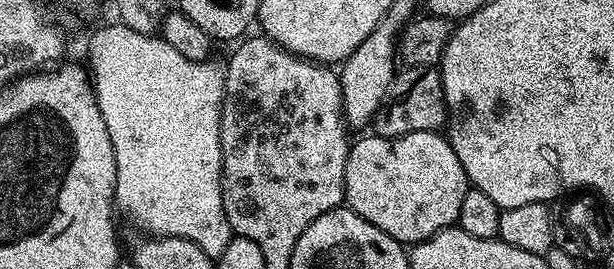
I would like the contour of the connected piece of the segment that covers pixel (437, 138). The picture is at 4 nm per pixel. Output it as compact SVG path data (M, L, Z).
M433 130L400 134L398 138L370 137L351 142L351 151L345 164L343 193L349 209L357 212L357 216L369 220L369 224L381 228L381 232L385 232L393 240L404 244L424 242L437 232L456 225L461 212L461 200L465 200L469 183L457 152L453 152L446 137Z

